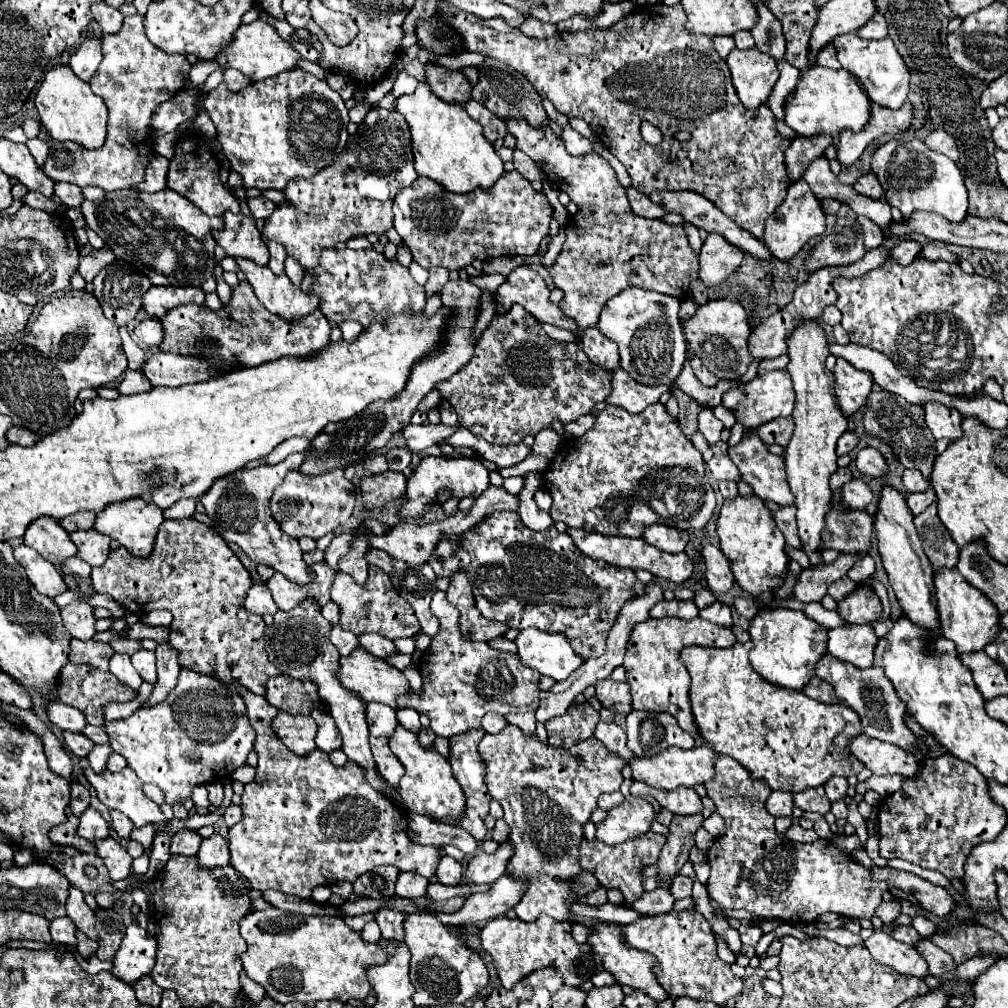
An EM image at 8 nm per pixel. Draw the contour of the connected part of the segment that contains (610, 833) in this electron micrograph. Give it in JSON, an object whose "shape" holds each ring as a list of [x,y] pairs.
{"shape":[[[628,795],[620,807],[608,811],[604,823],[596,825],[596,837],[608,845],[626,843],[646,835],[652,829],[654,819],[656,813],[646,799]]]}

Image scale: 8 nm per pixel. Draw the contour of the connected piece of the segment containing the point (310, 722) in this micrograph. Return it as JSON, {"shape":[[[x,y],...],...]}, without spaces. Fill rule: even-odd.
{"shape":[[[280,711],[272,721],[272,731],[296,755],[308,755],[316,749],[316,723],[310,715],[290,715]]]}

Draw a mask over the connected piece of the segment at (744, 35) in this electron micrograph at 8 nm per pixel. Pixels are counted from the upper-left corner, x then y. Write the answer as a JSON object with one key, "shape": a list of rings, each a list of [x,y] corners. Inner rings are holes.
{"shape":[[[738,31],[734,35],[734,41],[736,41],[738,49],[752,49],[754,47],[754,39],[752,39],[750,31]]]}

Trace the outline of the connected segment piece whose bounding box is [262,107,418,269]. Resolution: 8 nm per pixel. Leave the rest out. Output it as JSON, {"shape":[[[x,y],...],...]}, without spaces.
{"shape":[[[374,107],[362,125],[358,125],[358,131],[350,135],[350,143],[346,143],[346,151],[330,165],[318,171],[318,175],[312,175],[310,179],[292,179],[284,187],[286,201],[276,205],[274,213],[264,221],[262,239],[264,241],[276,241],[282,243],[286,253],[304,269],[312,269],[324,249],[334,249],[338,243],[346,243],[354,237],[366,237],[368,233],[384,235],[390,227],[393,227],[394,215],[392,201],[394,195],[402,187],[410,187],[418,173],[414,171],[414,155],[410,147],[410,127],[406,127],[406,119],[398,115],[398,111],[388,111]]]}

